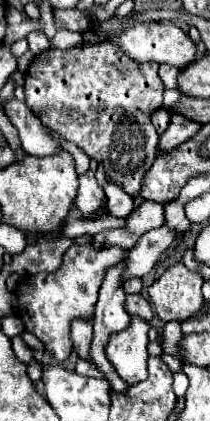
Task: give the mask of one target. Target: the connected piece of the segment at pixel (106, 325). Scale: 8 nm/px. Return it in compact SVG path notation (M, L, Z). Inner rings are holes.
M115 264L115 268L107 268L107 278L103 278L99 290L99 302L95 306L95 334L91 344L91 364L105 374L105 380L111 384L115 392L123 392L125 386L123 380L119 380L115 368L111 368L105 348L113 332L119 332L129 326L121 276L123 276L123 264Z

